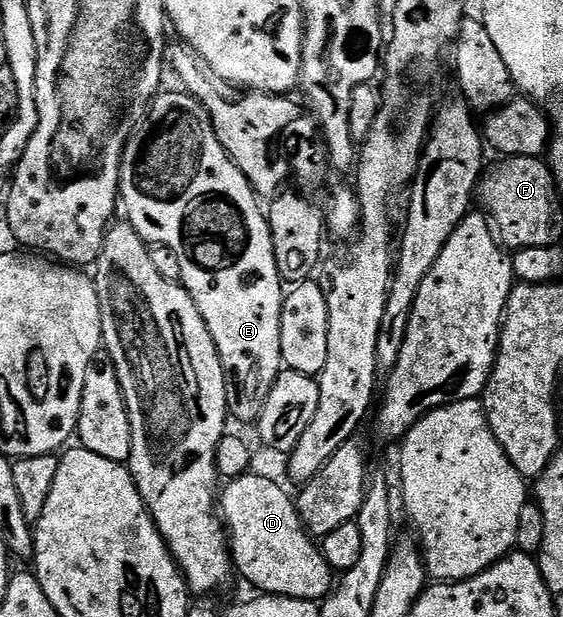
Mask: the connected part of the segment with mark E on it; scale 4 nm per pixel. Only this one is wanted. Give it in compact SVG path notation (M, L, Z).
M186 92L179 94L160 93L150 101L146 107L147 116L145 130L132 129L127 135L127 143L123 149L123 162L119 165L119 197L121 199L122 209L127 209L125 214L126 221L130 222L131 227L143 237L144 242L152 247L164 246L165 249L171 250L175 257L175 262L179 265L178 277L181 279L181 285L189 292L193 304L197 304L197 312L201 312L201 320L209 328L209 336L213 336L213 344L219 353L221 368L225 372L225 384L227 385L227 412L232 419L241 421L244 424L258 423L261 416L261 408L277 380L277 376L284 369L283 353L281 352L281 312L283 311L283 299L285 297L285 283L279 277L277 260L273 252L273 240L271 239L271 226L267 222L267 216L264 207L259 207L261 202L260 195L249 184L249 180L233 164L233 160L225 152L225 148L217 140L215 129L207 117L206 110L200 107L197 99L191 97Z

